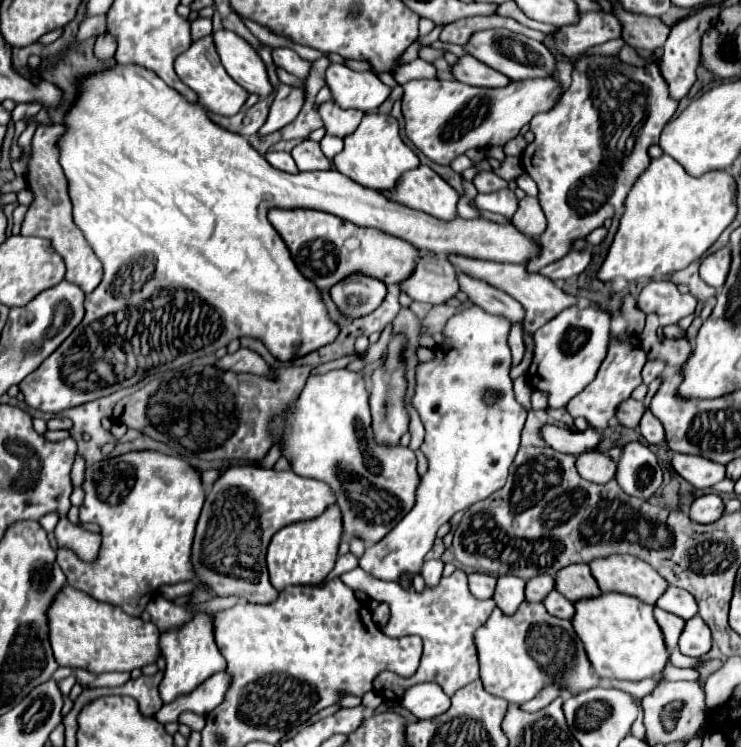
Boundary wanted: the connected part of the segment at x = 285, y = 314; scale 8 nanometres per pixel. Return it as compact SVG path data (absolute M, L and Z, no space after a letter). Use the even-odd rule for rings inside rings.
M116 65L86 77L76 105L66 115L66 127L66 137L60 143L60 165L70 183L74 223L102 261L104 279L86 297L84 321L54 355L20 383L28 407L44 413L60 413L106 397L118 389L132 387L148 375L166 373L192 359L210 355L214 349L228 347L230 341L242 337L260 339L280 363L330 345L338 337L340 325L330 319L320 289L296 269L286 243L272 229L266 211L276 204L283 204L283 209L330 211L344 221L376 227L436 255L458 253L500 263L530 263L540 255L540 243L520 233L514 225L500 225L480 217L440 221L380 197L378 191L366 189L338 171L296 175L278 171L244 137L214 125L200 103L188 103L156 73L142 67ZM130 339L138 343L138 351L132 351Z

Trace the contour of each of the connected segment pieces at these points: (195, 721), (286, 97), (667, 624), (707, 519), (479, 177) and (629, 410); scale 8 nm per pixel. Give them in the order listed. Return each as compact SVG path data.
M184 713L182 717L180 717L180 721L178 723L186 723L190 729L194 729L194 731L200 731L202 727L204 727L204 717L202 715L194 715L194 713Z
M280 83L278 89L276 89L274 103L270 107L270 115L268 115L266 123L260 129L260 135L274 133L274 131L282 129L284 125L292 123L296 119L296 115L300 113L302 105L304 105L304 97L306 95L304 95L302 87Z
M654 607L654 617L656 617L660 629L664 631L668 649L674 651L674 649L678 647L678 639L680 639L680 635L682 635L680 631L682 631L682 627L684 627L686 621L680 619L680 617L676 617L676 615L672 615L672 613L668 613L668 611L662 611L662 609L658 609L658 607Z
M702 495L690 507L690 519L698 523L714 523L724 515L724 501L718 495Z
M480 171L474 177L474 187L478 189L478 193L492 193L498 189L506 187L506 181L502 177L498 177L494 171Z
M624 401L622 409L618 409L618 423L630 429L636 429L640 425L642 415L646 413L646 405L642 401Z

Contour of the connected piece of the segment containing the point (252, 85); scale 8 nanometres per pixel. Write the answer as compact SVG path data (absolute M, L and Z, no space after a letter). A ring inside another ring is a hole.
M220 29L212 33L212 37L226 73L238 85L258 97L268 97L274 91L264 61L258 57L254 47L246 43L246 39L228 29Z

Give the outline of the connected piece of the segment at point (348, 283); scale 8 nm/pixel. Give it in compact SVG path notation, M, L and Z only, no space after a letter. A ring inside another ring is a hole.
M352 273L334 285L330 295L344 315L362 317L380 307L386 297L386 283L364 273ZM350 299L356 299L358 305L352 305Z

